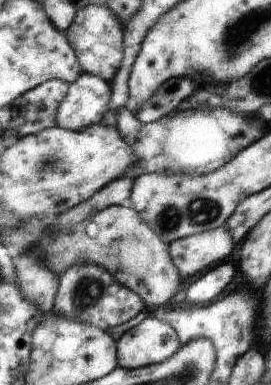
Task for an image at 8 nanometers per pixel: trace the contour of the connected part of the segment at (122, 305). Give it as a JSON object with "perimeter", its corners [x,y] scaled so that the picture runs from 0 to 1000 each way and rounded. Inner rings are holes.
{"perimeter":[[[273,686],[221,714],[221,753],[199,779],[196,816],[255,834],[339,842],[354,852],[399,857],[472,836],[531,805],[531,784],[509,761],[491,761],[465,743],[435,738],[376,691],[347,686]]]}

